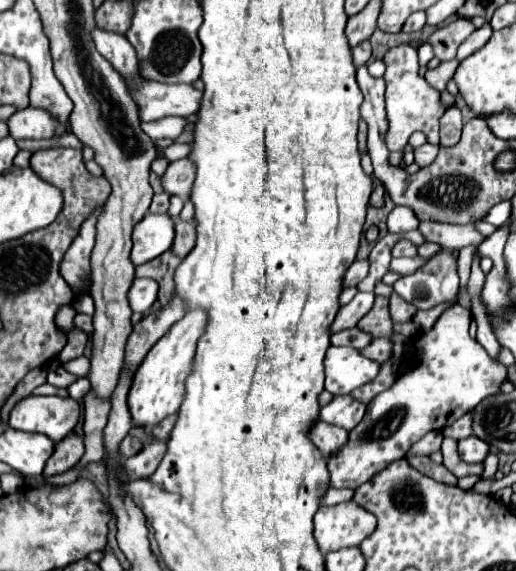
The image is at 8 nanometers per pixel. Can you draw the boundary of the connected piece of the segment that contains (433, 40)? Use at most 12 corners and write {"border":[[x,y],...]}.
{"border":[[458,17],[430,35],[428,43],[440,61],[476,31],[470,19]]}

